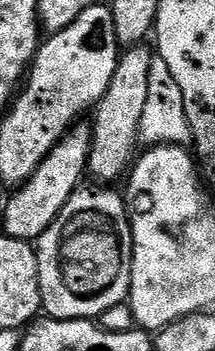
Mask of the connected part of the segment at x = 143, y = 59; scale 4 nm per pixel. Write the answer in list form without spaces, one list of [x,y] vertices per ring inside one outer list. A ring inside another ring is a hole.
[[[146,44],[136,45],[120,56],[117,71],[113,71],[113,79],[109,79],[109,91],[105,91],[93,110],[95,121],[90,122],[91,154],[87,171],[92,178],[95,176],[99,180],[96,182],[115,183],[111,181],[117,180],[119,176],[122,178],[136,156],[135,145],[139,141],[141,115],[145,112],[145,102],[149,100],[149,67],[153,53],[147,48]]]

